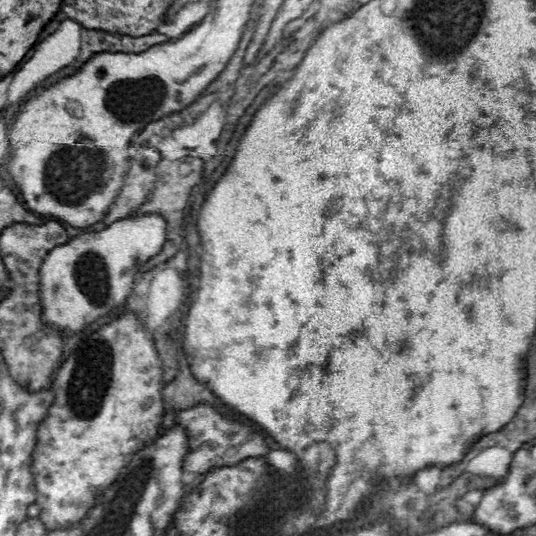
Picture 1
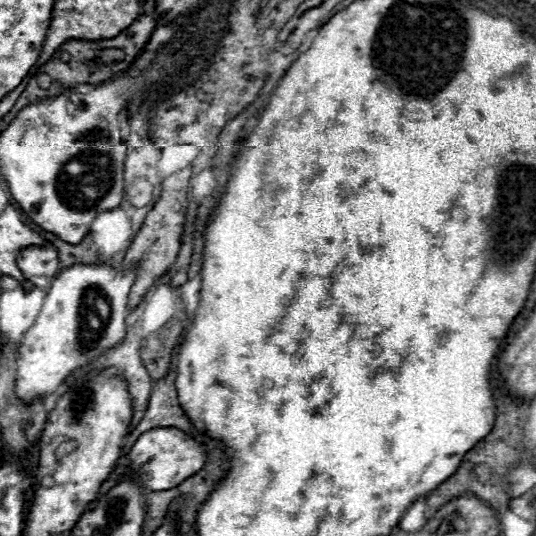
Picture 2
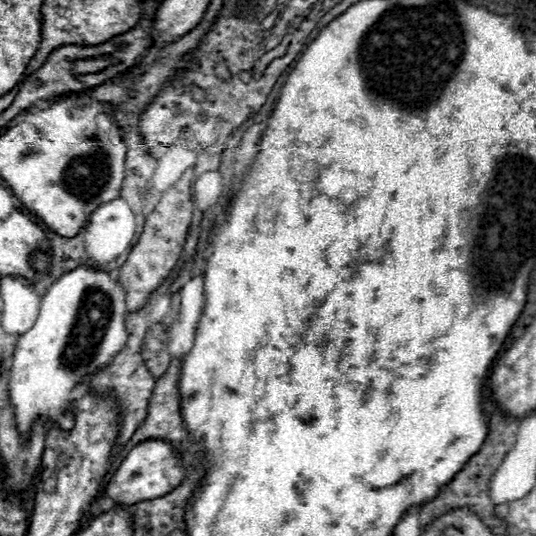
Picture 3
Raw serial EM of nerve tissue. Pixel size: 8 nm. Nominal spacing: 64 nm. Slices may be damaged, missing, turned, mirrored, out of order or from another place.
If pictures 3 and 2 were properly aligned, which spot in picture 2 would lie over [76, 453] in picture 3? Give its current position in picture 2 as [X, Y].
[73, 446]

